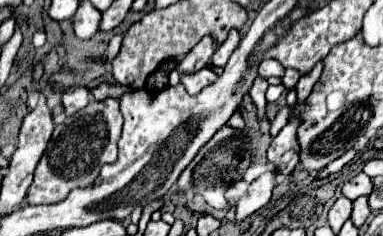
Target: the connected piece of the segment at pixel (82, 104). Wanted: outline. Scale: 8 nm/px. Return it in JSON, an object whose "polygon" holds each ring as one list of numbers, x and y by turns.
{"polygon":[[75,87,75,89,69,89,65,91,63,95,63,107,65,107,65,113,67,115,75,115,77,111,85,109,91,101,91,91,87,87]]}

